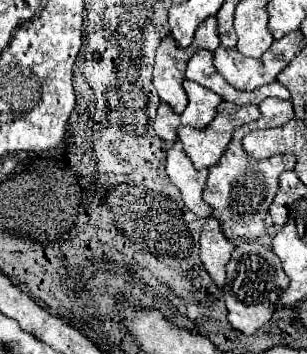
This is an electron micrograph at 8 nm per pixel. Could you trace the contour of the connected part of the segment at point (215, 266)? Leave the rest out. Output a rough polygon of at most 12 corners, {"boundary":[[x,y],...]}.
{"boundary":[[209,217],[201,231],[201,261],[219,287],[235,245]]}

